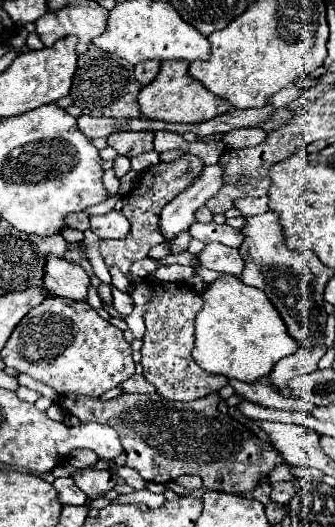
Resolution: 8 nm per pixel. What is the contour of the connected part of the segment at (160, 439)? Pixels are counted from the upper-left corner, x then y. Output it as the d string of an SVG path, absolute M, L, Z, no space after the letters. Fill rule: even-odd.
M122 393L110 401L86 395L60 395L56 403L64 413L78 417L80 423L102 423L116 429L126 451L126 465L136 469L144 481L170 483L180 475L198 475L206 489L242 495L254 491L260 479L286 461L272 443L262 443L242 423L222 415L218 401L218 393L208 393L194 401L164 401L158 393Z

